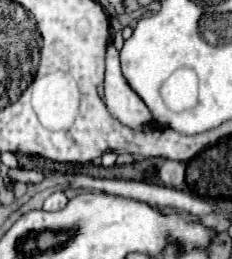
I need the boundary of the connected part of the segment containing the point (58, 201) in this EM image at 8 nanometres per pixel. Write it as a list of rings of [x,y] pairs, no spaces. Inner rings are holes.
[[[58,190],[58,192],[54,192],[54,194],[50,194],[50,196],[46,198],[44,210],[62,210],[62,206],[66,206],[66,202],[68,202],[66,194]]]

